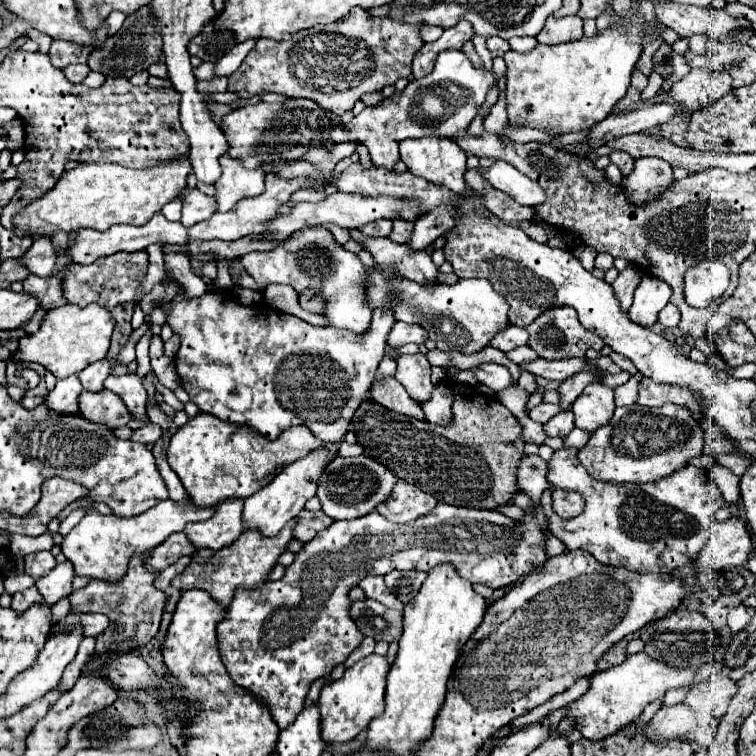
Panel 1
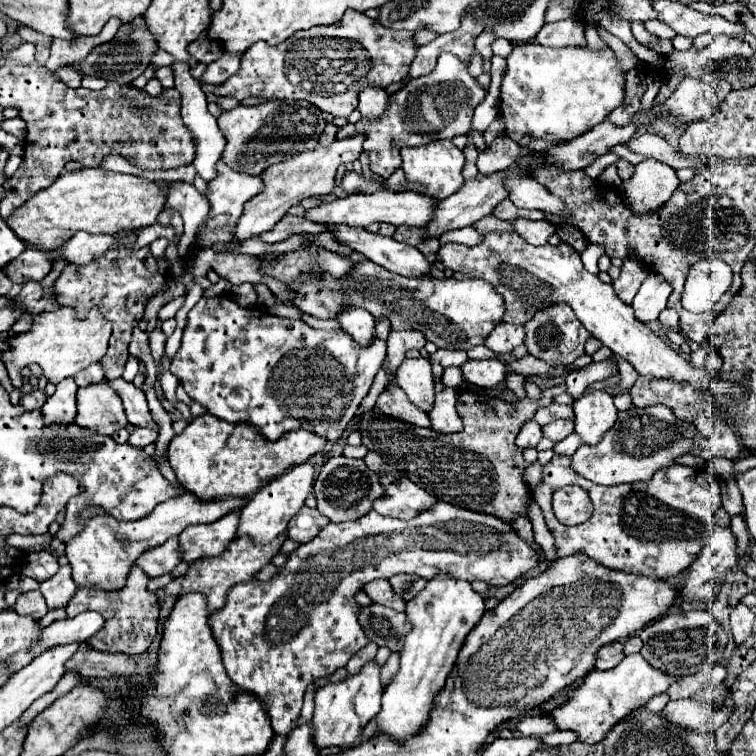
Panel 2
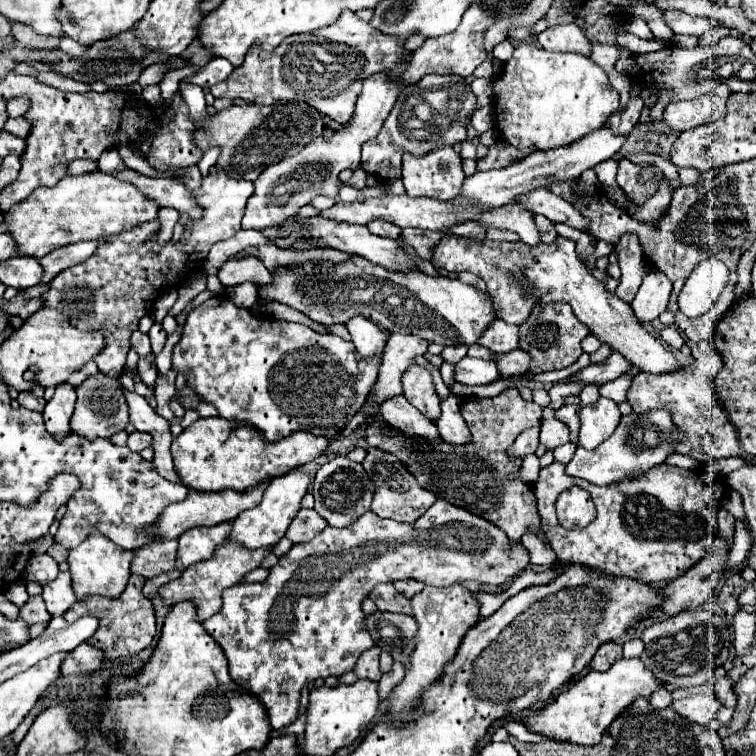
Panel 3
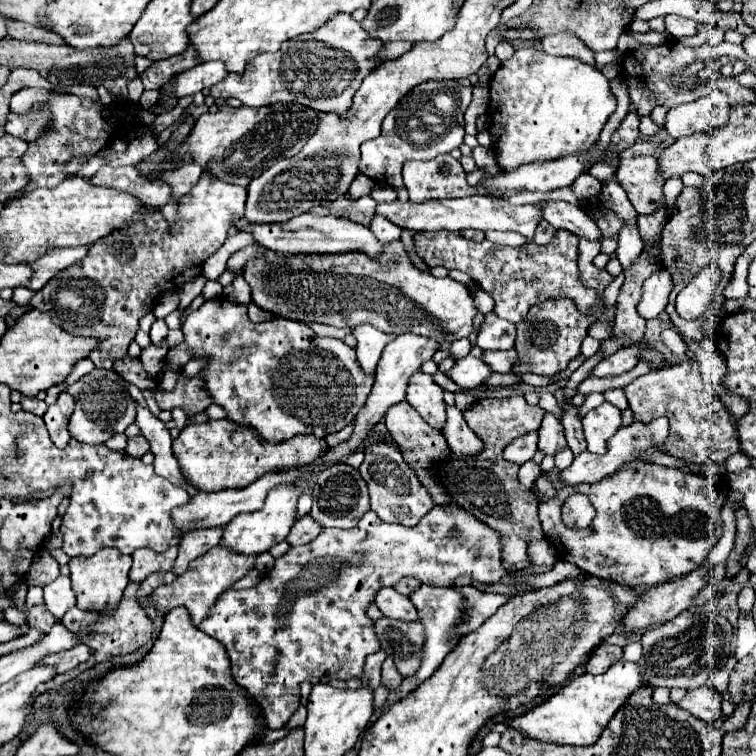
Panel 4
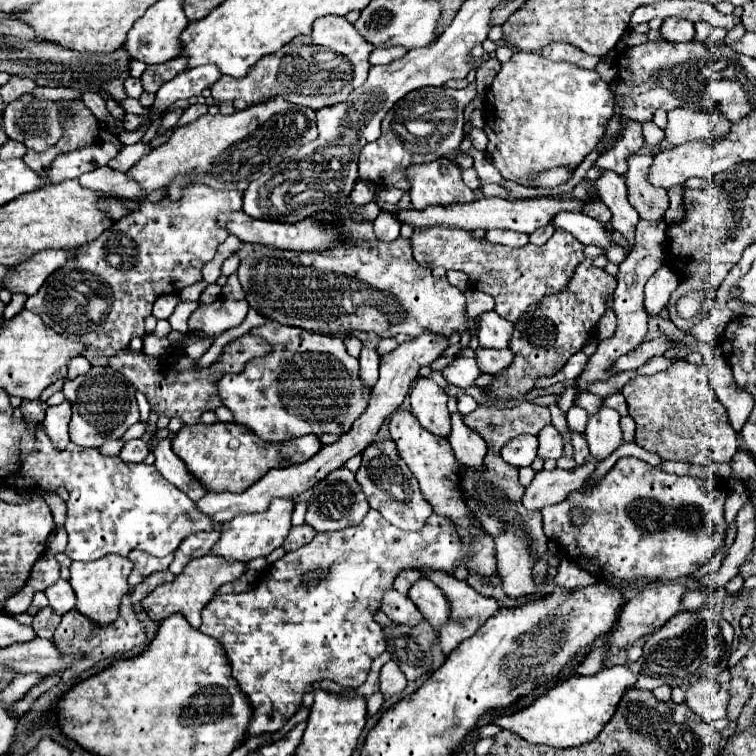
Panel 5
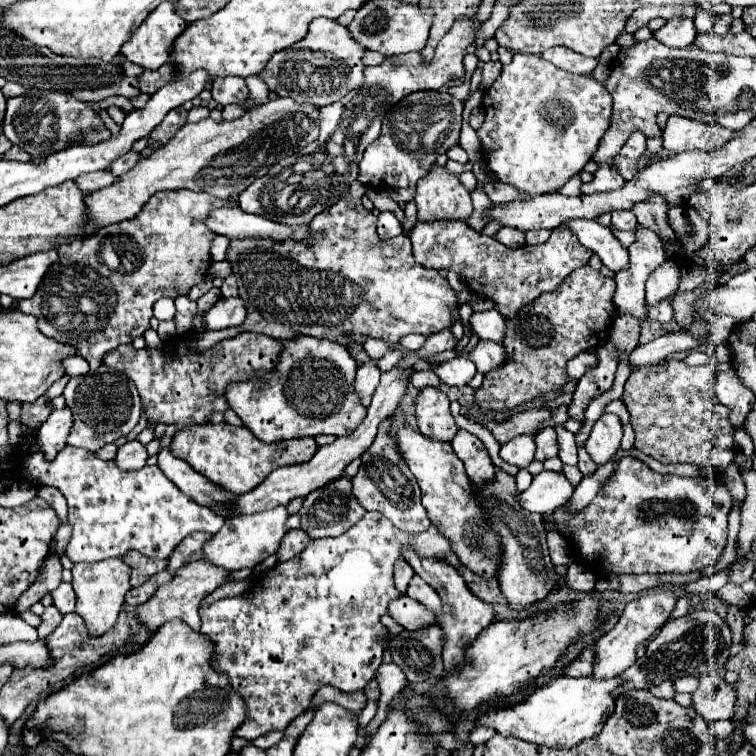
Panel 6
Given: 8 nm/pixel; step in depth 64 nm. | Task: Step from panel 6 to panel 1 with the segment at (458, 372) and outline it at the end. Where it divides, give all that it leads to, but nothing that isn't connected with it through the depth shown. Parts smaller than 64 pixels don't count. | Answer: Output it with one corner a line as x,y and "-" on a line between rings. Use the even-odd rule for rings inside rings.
480,364
476,368
476,378
480,380
480,384
486,384
494,392
514,386
514,378
512,378
510,370
500,364

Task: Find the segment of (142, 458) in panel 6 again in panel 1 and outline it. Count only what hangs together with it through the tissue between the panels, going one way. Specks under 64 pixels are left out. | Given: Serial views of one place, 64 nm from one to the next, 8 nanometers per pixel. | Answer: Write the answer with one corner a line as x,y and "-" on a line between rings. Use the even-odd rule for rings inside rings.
154,422
134,430
134,434
132,434
132,440
142,442
142,444
156,444
160,438
162,438
162,428
158,424
154,424

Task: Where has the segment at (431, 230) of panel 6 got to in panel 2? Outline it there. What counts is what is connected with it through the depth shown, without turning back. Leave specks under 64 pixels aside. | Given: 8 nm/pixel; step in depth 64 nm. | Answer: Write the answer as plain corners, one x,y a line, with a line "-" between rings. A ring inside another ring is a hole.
486,232
482,234
482,242
478,242
476,246
454,242
442,246
438,250
438,258
446,268
452,268
454,272
488,280
506,302
504,322
524,326
538,310
544,310
552,304
570,304
584,328
604,346
608,346
616,356
622,356
626,362
630,362
638,370
638,374
650,374
654,378
674,382
688,382
694,388
698,386
700,390
710,392
720,406
722,418
730,424
734,424
734,416
728,412
728,406
750,394
748,384
722,380
720,376
714,376
714,372
696,368
688,360
684,360
676,348
656,336
646,324
638,322
632,308
616,296
612,284
604,284
596,274
590,274
582,266
580,254
564,242
558,246
532,246
518,232

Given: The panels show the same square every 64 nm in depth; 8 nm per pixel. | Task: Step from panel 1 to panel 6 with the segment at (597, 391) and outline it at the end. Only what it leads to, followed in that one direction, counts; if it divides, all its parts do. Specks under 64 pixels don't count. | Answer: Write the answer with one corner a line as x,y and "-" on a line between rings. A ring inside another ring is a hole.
604,412
592,426
592,432
586,440
586,448
596,464
604,464
616,454
616,450
620,448
620,440
622,440
620,418
616,414

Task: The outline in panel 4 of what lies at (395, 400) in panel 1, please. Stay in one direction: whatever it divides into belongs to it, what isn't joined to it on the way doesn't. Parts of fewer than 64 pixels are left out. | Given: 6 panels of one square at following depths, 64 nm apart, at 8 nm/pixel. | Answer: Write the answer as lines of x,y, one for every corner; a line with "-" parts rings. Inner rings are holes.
398,402
394,404
392,408
388,408
388,412
384,414
384,422
386,422
386,428
392,436
392,440
398,444
398,448
402,450
404,454
404,460
412,466
412,470
416,472
416,476
420,478
420,482
428,488
428,492
432,494
434,498
434,504
448,504
448,496
444,496
444,492
440,492
440,488
436,488
436,484
432,484
432,460
436,460
436,456
444,456
444,452
450,452
442,432
438,432
436,428
432,428
430,424
426,424
422,420
422,416
406,402

